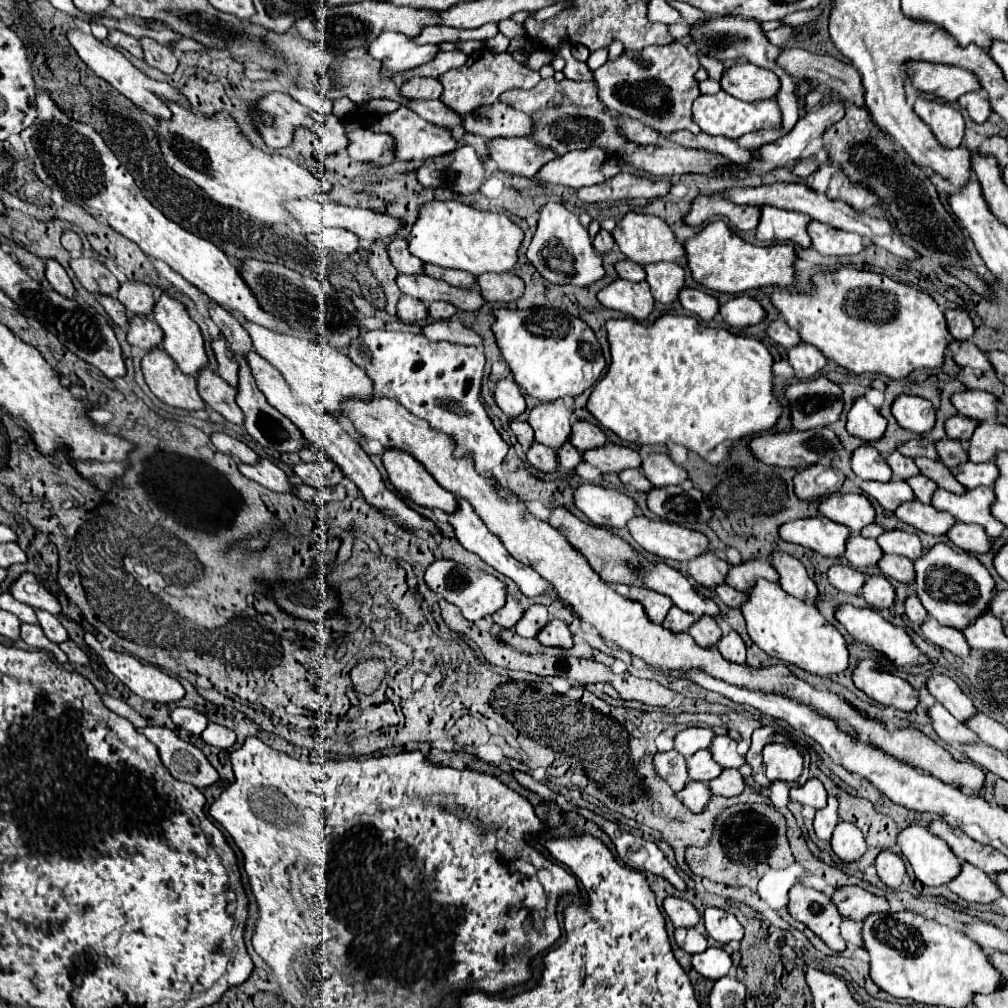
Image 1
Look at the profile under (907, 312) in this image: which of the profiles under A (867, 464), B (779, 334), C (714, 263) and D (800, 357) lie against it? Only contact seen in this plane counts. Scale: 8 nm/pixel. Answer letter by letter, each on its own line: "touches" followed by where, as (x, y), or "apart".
A: apart
B: touches (792, 327)
C: touches (784, 288)
D: touches (818, 349)

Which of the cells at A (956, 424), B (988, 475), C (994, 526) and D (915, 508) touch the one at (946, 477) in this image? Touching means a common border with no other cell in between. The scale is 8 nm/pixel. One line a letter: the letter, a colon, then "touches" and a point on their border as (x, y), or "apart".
A: apart
B: touches (957, 479)
C: touches (952, 491)
D: apart

